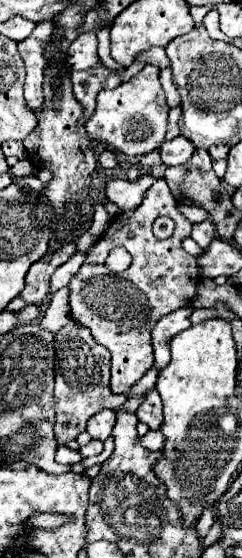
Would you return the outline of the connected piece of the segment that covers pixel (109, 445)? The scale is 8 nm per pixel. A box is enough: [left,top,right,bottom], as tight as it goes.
[83,436,114,468]

